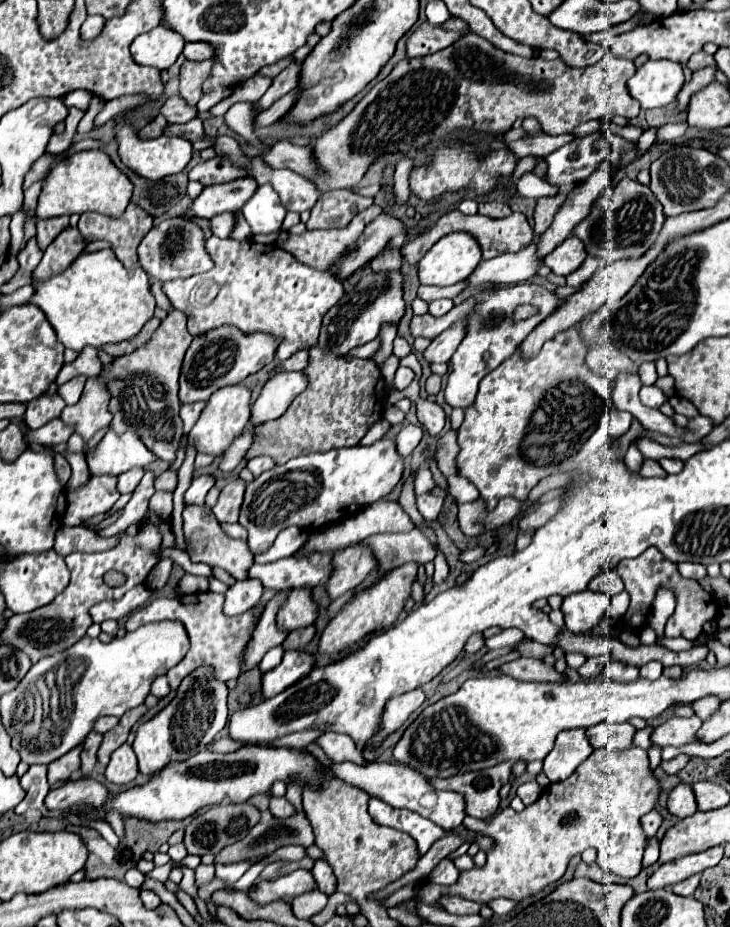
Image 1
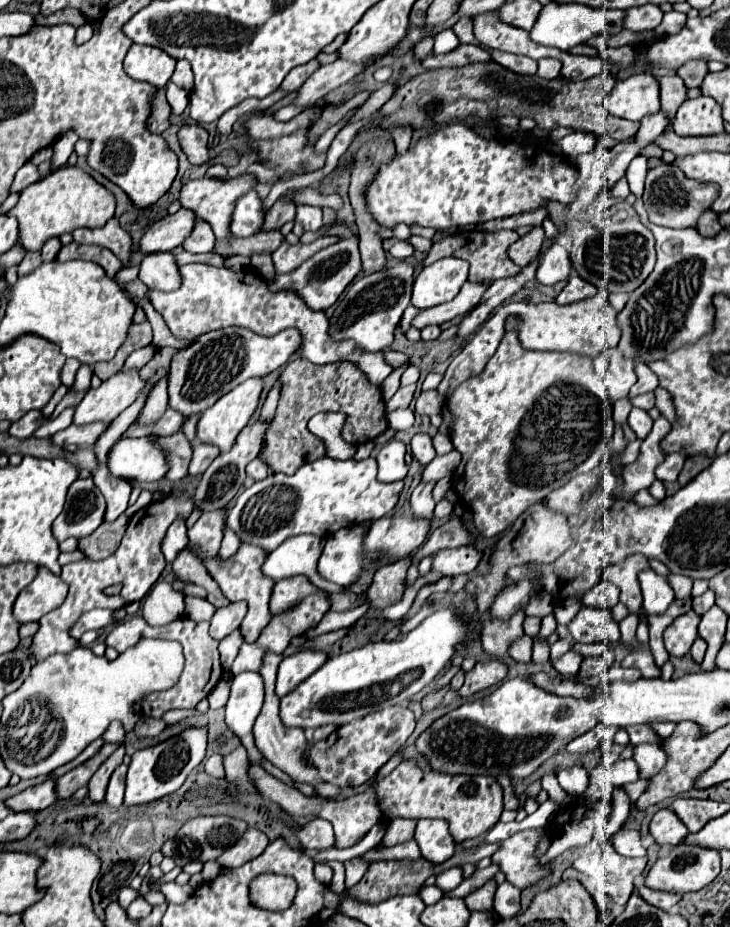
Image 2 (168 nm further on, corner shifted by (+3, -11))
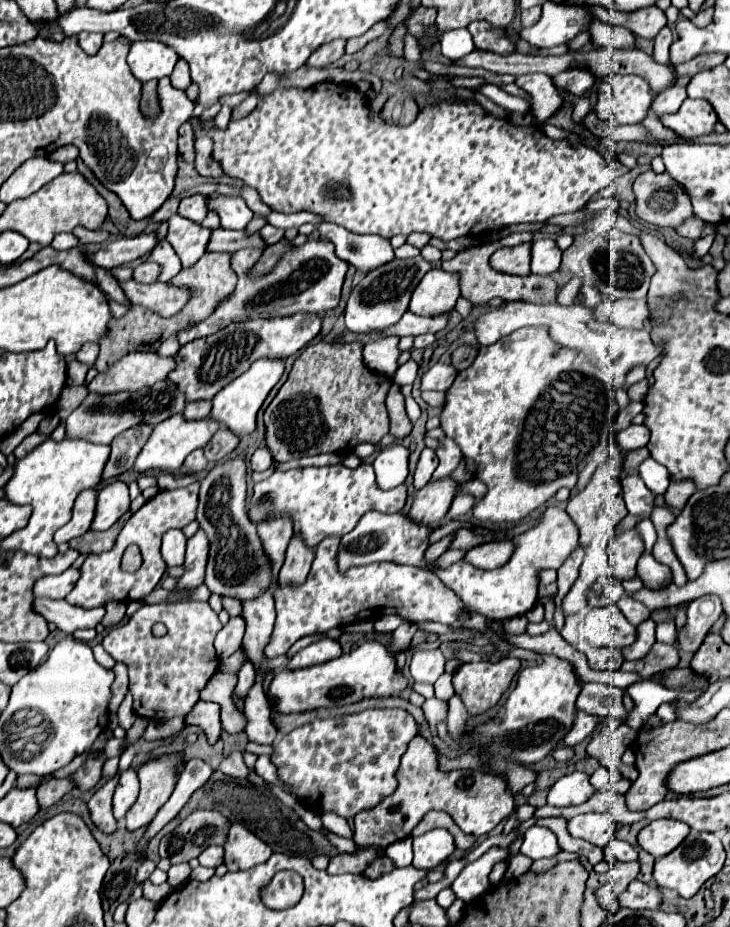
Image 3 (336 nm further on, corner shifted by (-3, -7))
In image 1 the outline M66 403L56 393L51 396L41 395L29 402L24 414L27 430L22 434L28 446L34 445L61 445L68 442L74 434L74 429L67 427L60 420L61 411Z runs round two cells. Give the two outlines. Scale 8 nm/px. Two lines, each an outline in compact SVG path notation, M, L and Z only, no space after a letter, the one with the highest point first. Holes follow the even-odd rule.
M56 393L51 396L41 395L36 400L29 402L27 411L24 414L24 421L28 428L38 429L50 420L60 418L61 411L65 408L66 403Z
M55 418L55 420L50 420L48 424L44 424L38 429L27 428L22 436L28 446L32 444L52 446L66 445L73 434L73 428L67 427L60 418Z

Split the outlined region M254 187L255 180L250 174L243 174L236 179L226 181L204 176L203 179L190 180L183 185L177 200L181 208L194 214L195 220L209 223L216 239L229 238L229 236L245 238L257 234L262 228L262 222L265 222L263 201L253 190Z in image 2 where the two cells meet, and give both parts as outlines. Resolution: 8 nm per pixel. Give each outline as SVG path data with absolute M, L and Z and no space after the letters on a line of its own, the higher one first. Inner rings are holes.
M243 174L236 179L232 178L226 181L204 176L203 179L190 180L183 185L177 200L181 208L187 209L194 214L195 220L209 223L216 239L229 238L231 236L229 230L230 221L235 204L238 198L245 195L247 191L253 190L254 187L255 180L250 174Z
M247 191L238 198L232 211L229 227L231 236L245 238L255 235L261 230L262 222L265 222L263 201L256 191Z

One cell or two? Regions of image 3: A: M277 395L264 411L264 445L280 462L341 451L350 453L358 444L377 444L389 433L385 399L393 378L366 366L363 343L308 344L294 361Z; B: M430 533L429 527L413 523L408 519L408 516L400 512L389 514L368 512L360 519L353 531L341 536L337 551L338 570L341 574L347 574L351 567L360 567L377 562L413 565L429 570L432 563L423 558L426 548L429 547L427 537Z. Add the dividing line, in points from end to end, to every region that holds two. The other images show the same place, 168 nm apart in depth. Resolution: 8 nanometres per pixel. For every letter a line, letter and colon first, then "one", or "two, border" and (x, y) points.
A: one
B: one

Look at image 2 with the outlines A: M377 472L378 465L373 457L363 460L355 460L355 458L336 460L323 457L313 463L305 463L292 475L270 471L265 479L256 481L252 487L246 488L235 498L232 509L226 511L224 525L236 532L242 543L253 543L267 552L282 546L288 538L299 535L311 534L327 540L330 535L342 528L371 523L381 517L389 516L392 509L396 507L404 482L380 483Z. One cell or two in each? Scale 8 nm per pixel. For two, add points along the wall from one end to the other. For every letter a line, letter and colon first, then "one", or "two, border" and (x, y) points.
A: one

